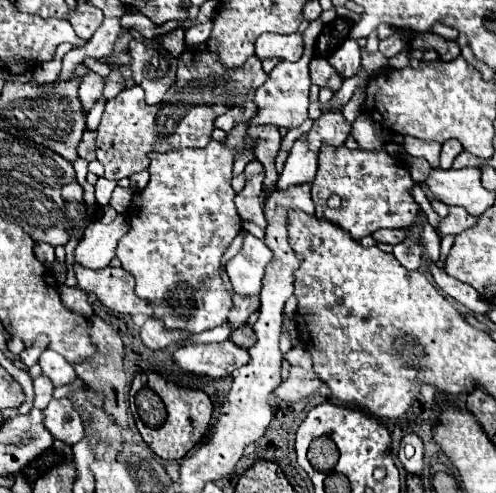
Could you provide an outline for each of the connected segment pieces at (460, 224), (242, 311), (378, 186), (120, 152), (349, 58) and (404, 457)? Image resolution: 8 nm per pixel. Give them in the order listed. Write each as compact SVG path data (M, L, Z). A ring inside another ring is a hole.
M449 207L449 215L445 219L441 219L439 233L441 235L457 235L465 229L471 229L473 225L477 225L477 217L469 215L463 207Z
M233 295L233 307L231 307L231 311L229 311L229 321L231 321L231 325L237 329L237 327L241 327L245 321L247 321L247 317L253 313L253 311L257 311L259 309L259 297L245 297L245 295Z
M323 145L319 151L319 169L311 185L311 196L315 205L315 215L351 233L353 239L375 233L377 229L407 229L415 225L421 207L411 197L415 181L405 163L397 157L391 157L385 149L367 151L367 149L347 149ZM337 193L341 197L339 209L329 209L327 199Z
M207 39L193 47L187 45L179 57L177 75L183 75L183 79L177 79L167 91L167 101L149 107L149 111L139 87L125 89L107 101L103 119L97 127L97 161L105 167L107 179L119 181L123 177L131 177L133 173L145 171L149 165L149 153L167 153L183 147L207 147L215 129L215 119L231 107L253 101L255 91L267 81L267 73L263 71L257 55L249 57L243 67L227 69L219 61L215 39ZM147 115L153 123L147 123Z
M347 39L339 51L333 51L333 53L327 57L327 61L329 61L329 65L333 65L333 69L335 69L343 79L355 77L357 71L359 71L359 67L361 67L361 55L359 55L359 45L357 45L357 41Z
M407 433L401 439L399 461L403 463L407 473L413 473L413 475L421 473L421 469L423 469L423 443L415 433Z

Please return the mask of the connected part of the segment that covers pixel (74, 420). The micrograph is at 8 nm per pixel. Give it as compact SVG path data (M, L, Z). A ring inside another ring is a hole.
M63 397L63 399L51 399L49 407L43 411L45 415L45 427L49 429L49 433L67 443L67 445L75 445L83 439L83 425L81 425L81 417L79 413L73 409L73 403Z

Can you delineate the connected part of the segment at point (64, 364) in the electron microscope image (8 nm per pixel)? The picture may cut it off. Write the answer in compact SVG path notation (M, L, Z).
M45 349L39 357L39 365L43 369L43 375L47 375L55 387L59 385L67 385L67 383L73 383L77 373L73 369L73 365L61 357L59 353L55 353L53 349Z

